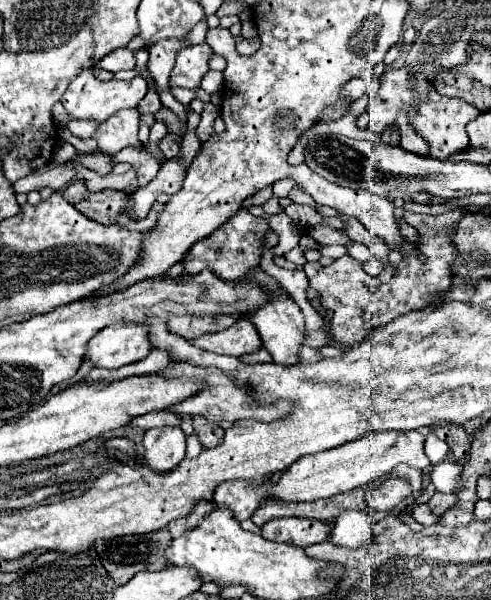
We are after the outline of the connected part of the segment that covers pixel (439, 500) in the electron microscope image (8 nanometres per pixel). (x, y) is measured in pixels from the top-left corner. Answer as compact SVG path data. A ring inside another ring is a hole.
M437 493L431 497L431 501L427 503L431 507L431 511L435 515L443 515L447 509L451 509L453 505L457 505L457 495L445 495L445 493Z

